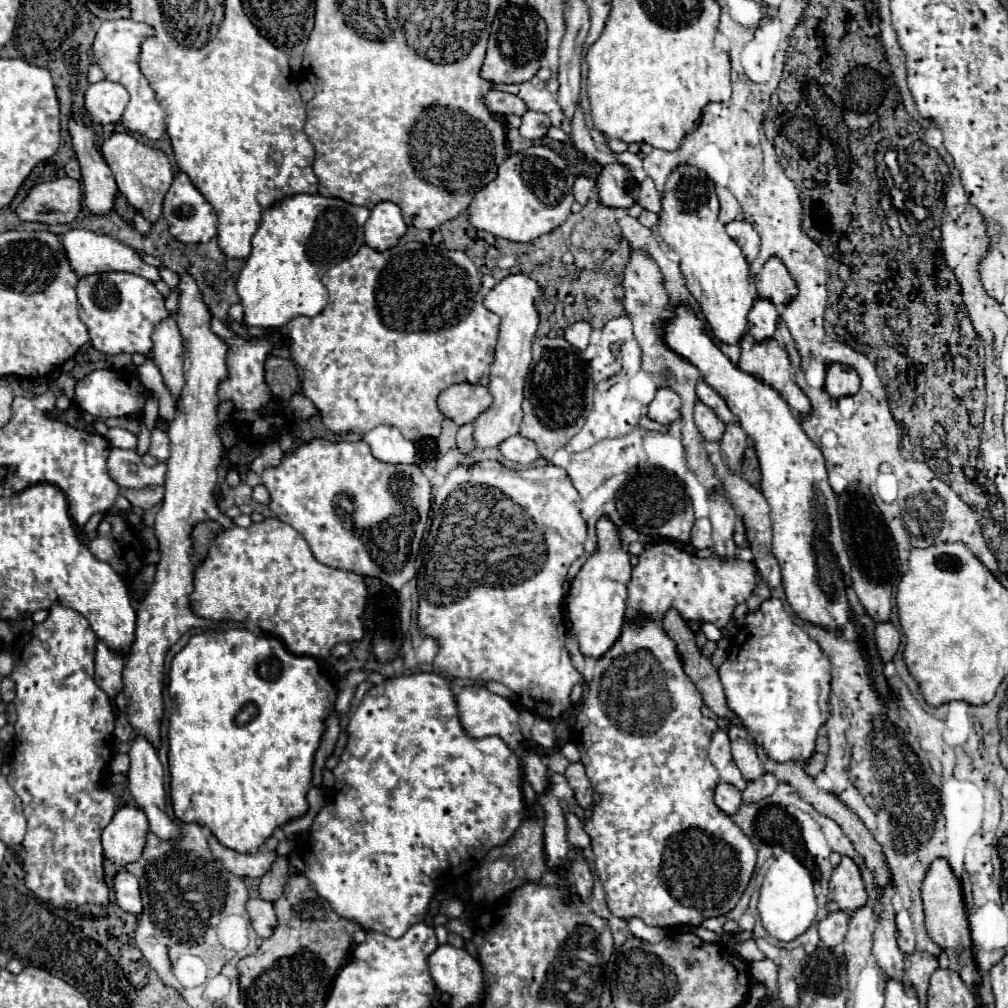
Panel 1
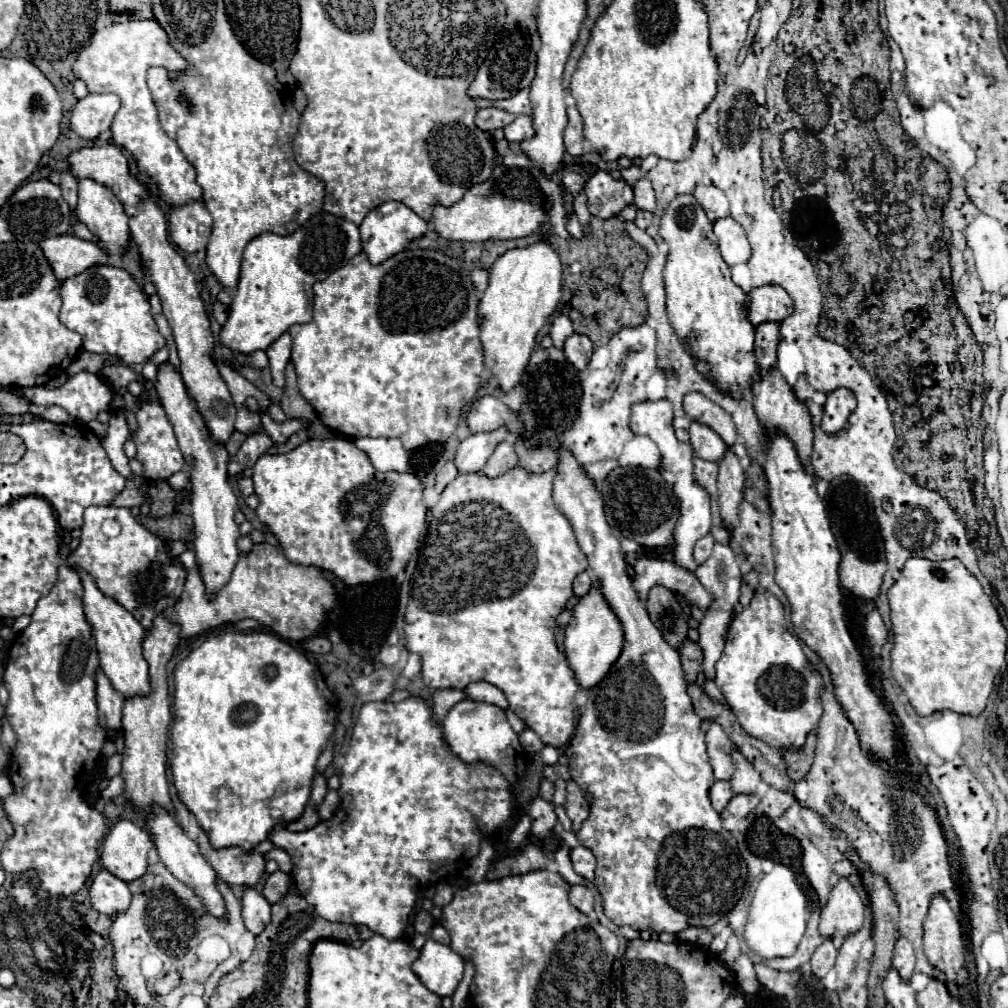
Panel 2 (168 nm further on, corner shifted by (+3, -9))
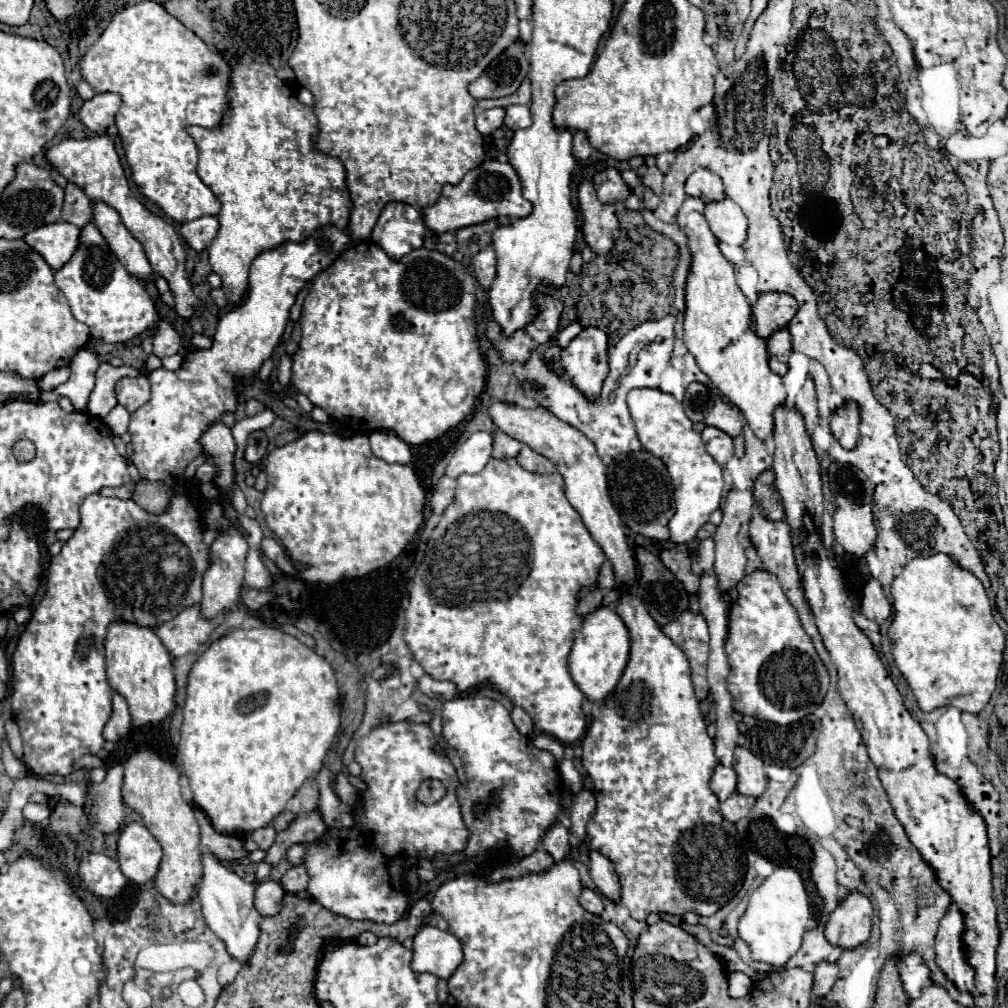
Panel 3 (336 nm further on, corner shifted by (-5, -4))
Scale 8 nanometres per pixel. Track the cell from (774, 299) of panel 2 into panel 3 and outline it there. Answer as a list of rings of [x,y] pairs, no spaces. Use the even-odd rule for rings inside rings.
[[[762,293],[752,307],[752,329],[762,339],[768,339],[778,329],[784,329],[796,315],[798,303],[792,295]]]

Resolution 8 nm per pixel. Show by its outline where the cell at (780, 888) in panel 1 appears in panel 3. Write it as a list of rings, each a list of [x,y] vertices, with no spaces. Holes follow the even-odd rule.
[[[778,867],[752,893],[746,911],[738,921],[738,935],[750,947],[754,961],[762,961],[772,967],[784,967],[786,961],[800,949],[802,935],[816,925],[802,877],[790,867]]]

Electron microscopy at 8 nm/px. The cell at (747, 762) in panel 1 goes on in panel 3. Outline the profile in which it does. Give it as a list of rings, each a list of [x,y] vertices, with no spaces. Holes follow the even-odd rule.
[[[736,747],[734,771],[738,773],[736,793],[754,797],[754,799],[758,799],[764,793],[764,789],[768,785],[768,777],[764,775],[764,763],[756,755],[752,755],[748,749]]]

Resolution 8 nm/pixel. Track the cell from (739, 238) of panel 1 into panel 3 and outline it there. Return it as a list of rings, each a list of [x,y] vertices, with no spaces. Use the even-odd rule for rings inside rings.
[[[724,197],[722,201],[712,201],[704,209],[706,221],[710,225],[710,231],[728,245],[740,245],[744,243],[744,235],[748,229],[746,215],[742,209],[730,199]]]

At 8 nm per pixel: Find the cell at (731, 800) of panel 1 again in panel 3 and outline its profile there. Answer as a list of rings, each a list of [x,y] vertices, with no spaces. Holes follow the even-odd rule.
[[[718,763],[714,767],[714,775],[710,779],[710,789],[714,791],[714,795],[720,801],[728,799],[736,791],[736,771],[730,769],[730,767],[724,767],[722,763]]]

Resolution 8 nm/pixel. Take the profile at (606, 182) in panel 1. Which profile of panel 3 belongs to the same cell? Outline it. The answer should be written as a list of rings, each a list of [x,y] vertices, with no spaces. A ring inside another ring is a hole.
[[[608,167],[600,173],[596,173],[594,187],[596,187],[598,199],[602,203],[620,203],[620,201],[626,201],[626,197],[630,195],[628,185],[622,181],[620,173],[614,167]]]

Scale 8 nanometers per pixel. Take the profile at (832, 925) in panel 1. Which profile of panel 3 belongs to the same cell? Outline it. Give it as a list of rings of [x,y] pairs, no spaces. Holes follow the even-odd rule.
[[[818,963],[814,969],[814,995],[826,997],[828,991],[834,987],[838,977],[838,965],[836,963]]]

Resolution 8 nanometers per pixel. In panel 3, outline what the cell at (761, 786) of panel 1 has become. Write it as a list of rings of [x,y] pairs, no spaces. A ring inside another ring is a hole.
[[[732,793],[726,801],[720,803],[720,813],[730,823],[736,823],[738,819],[742,819],[742,817],[748,815],[748,811],[750,811],[752,805],[754,805],[752,797],[744,797],[740,793]]]

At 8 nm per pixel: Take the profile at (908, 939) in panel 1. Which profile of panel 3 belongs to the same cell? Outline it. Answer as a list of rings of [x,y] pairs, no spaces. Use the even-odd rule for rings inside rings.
[[[916,953],[904,955],[898,963],[898,969],[900,969],[900,979],[904,985],[904,991],[910,999],[920,997],[920,991],[932,983],[928,967],[920,959],[920,955],[916,955]]]

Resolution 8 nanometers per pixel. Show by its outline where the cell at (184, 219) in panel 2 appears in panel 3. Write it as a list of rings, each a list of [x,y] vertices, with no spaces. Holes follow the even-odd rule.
[[[200,217],[200,219],[184,223],[180,229],[184,241],[194,251],[206,249],[212,243],[212,239],[216,237],[216,231],[218,231],[218,219],[216,217]]]

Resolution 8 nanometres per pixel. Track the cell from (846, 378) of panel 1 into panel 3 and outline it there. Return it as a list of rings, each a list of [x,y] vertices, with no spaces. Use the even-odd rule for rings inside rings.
[[[846,403],[842,409],[838,409],[832,415],[832,421],[830,421],[830,429],[844,449],[856,447],[858,425],[860,425],[860,415],[858,415],[856,403]]]

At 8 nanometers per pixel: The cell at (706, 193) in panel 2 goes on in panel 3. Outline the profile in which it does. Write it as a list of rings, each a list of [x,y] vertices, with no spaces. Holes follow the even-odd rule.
[[[696,169],[688,179],[686,179],[686,193],[690,197],[698,197],[704,203],[724,199],[724,185],[718,175],[714,175],[708,169]]]

